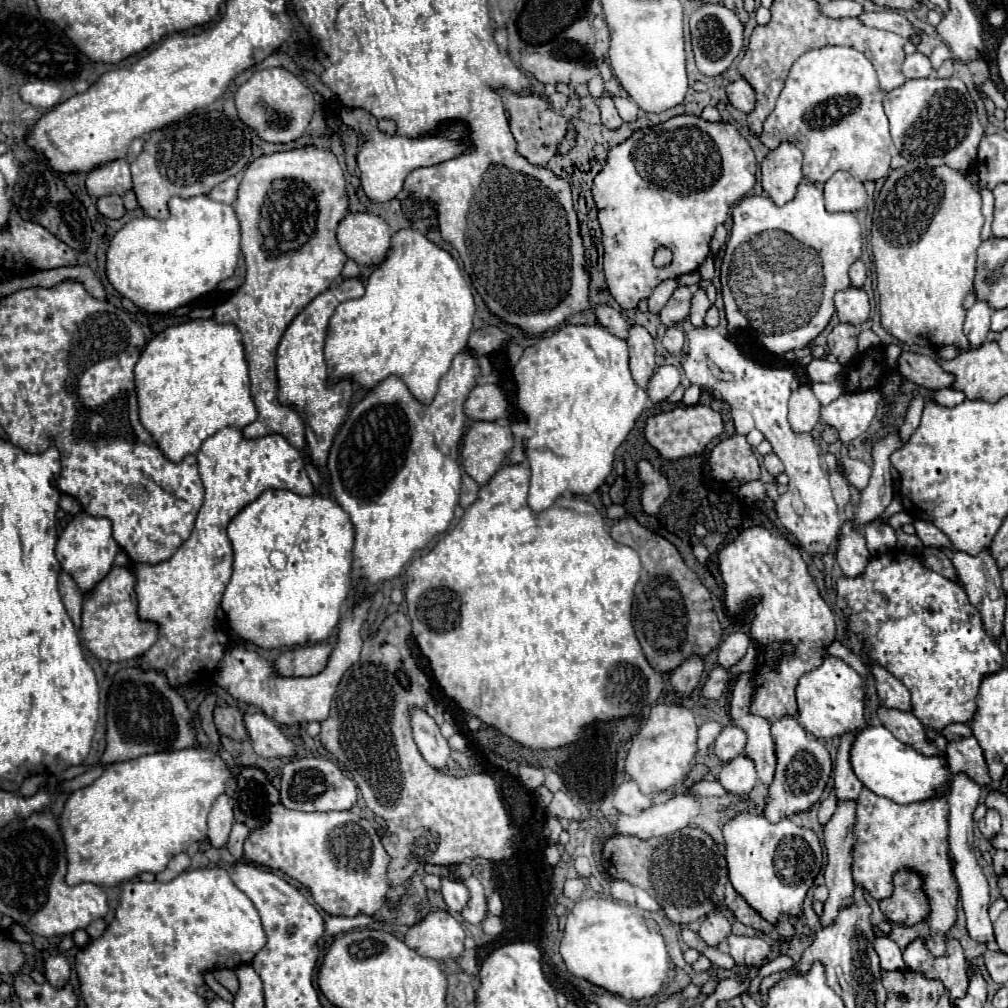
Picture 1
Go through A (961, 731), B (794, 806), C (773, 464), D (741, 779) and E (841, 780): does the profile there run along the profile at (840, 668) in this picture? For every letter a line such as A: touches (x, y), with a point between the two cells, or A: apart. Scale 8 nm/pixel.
A: apart
B: touches (807, 730)
C: apart
D: apart
E: touches (847, 732)

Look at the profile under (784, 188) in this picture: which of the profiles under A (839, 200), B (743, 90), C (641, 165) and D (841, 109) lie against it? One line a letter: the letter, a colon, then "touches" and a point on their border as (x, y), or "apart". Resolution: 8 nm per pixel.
A: apart
B: apart
C: touches (758, 174)
D: touches (798, 148)

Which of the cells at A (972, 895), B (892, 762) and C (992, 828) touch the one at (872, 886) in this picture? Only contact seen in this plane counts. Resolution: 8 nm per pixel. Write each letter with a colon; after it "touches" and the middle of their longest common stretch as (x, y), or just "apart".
A: touches (949, 850)
B: touches (899, 802)
C: apart

